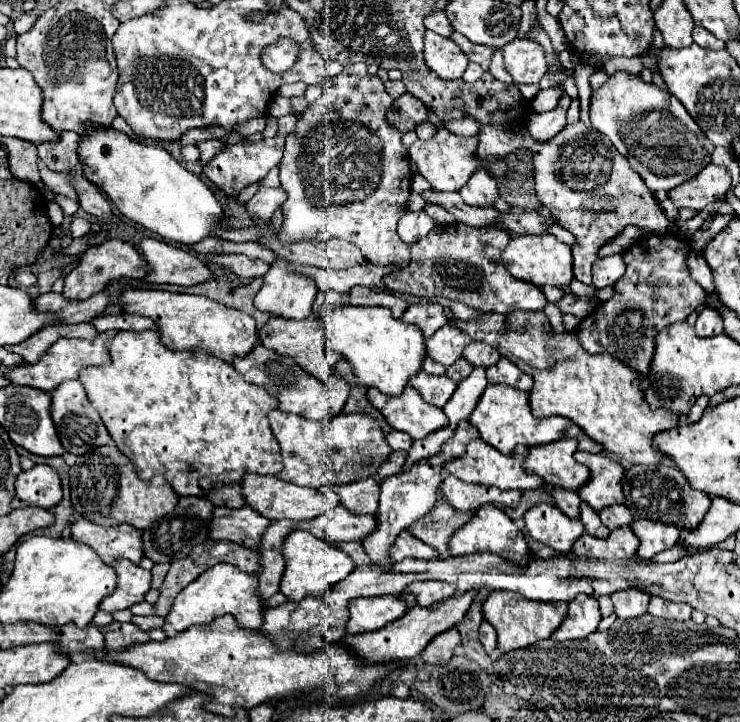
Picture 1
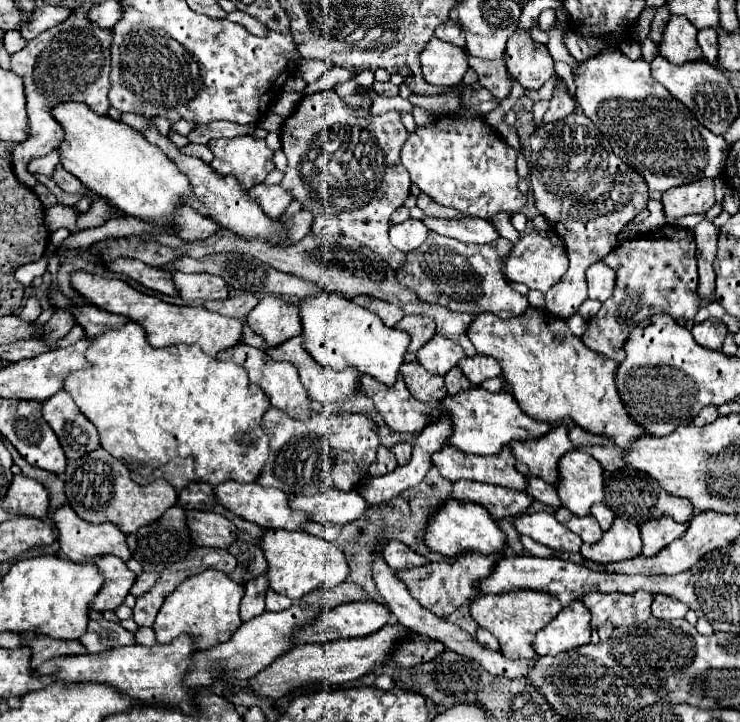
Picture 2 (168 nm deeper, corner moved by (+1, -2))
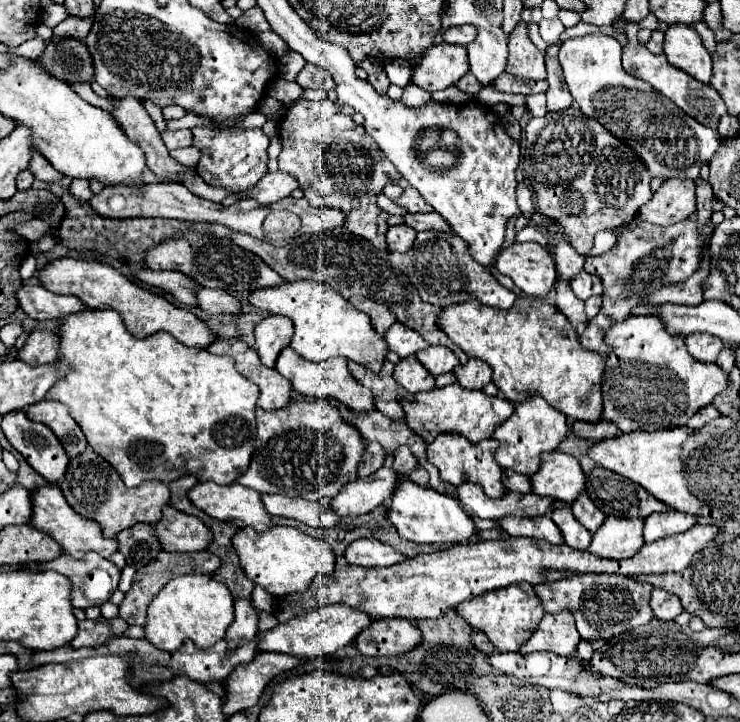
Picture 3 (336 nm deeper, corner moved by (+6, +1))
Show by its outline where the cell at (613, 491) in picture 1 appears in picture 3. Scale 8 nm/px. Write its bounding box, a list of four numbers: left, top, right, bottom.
[532,452,586,506]

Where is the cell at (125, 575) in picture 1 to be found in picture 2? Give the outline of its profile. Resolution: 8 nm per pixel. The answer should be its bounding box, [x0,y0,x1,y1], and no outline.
[81,555,135,613]

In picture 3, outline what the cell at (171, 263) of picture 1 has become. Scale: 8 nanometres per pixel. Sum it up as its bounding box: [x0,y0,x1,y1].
[196,286,240,314]

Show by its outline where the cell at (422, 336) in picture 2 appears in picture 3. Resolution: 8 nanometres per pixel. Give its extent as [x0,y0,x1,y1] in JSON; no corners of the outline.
[384,322,428,358]

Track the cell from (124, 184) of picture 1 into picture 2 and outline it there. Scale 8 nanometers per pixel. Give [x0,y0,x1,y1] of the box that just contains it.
[49,101,191,227]

